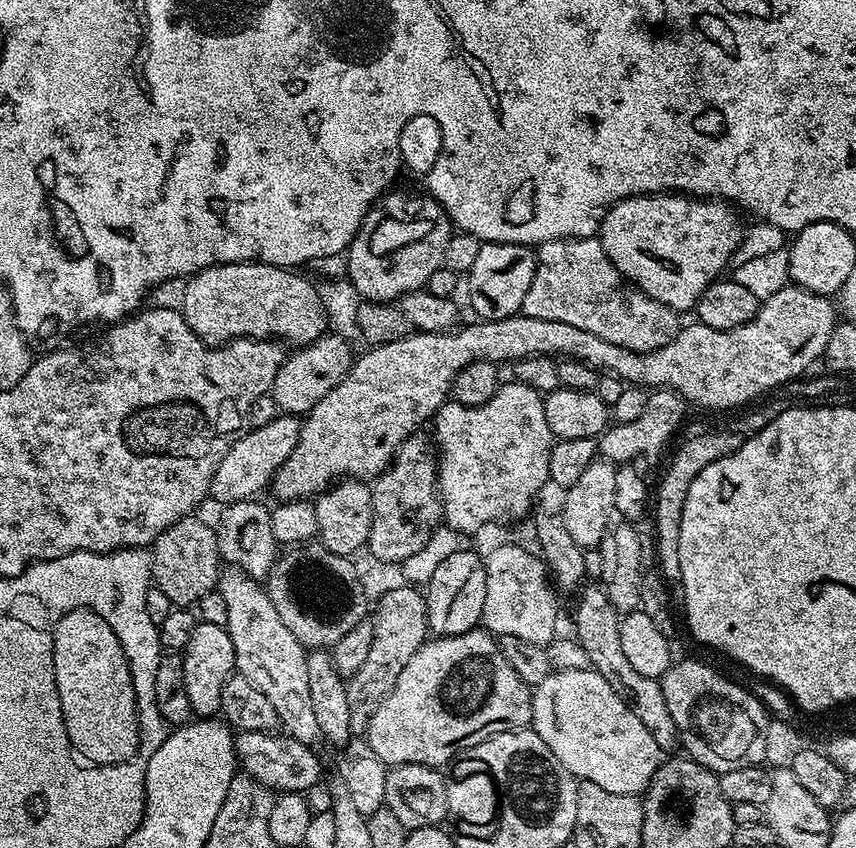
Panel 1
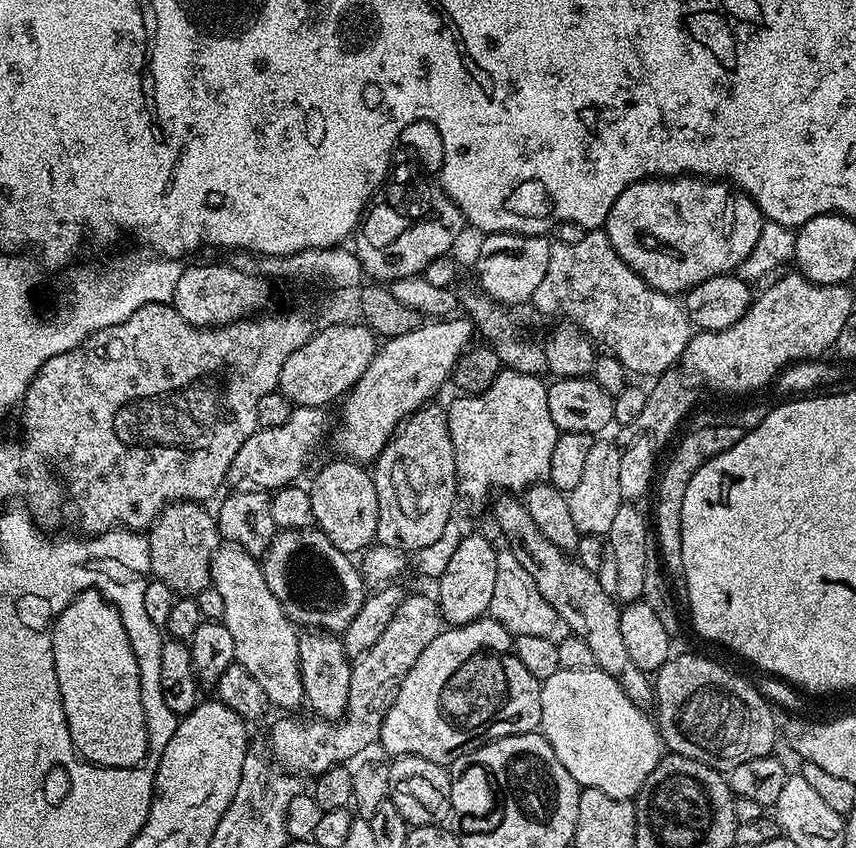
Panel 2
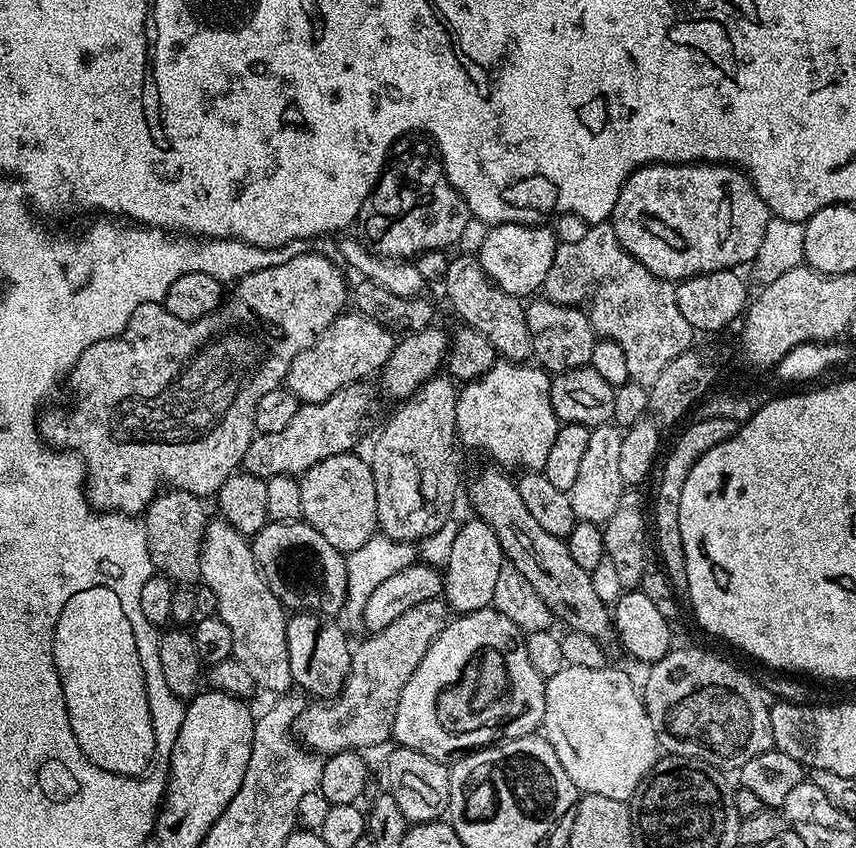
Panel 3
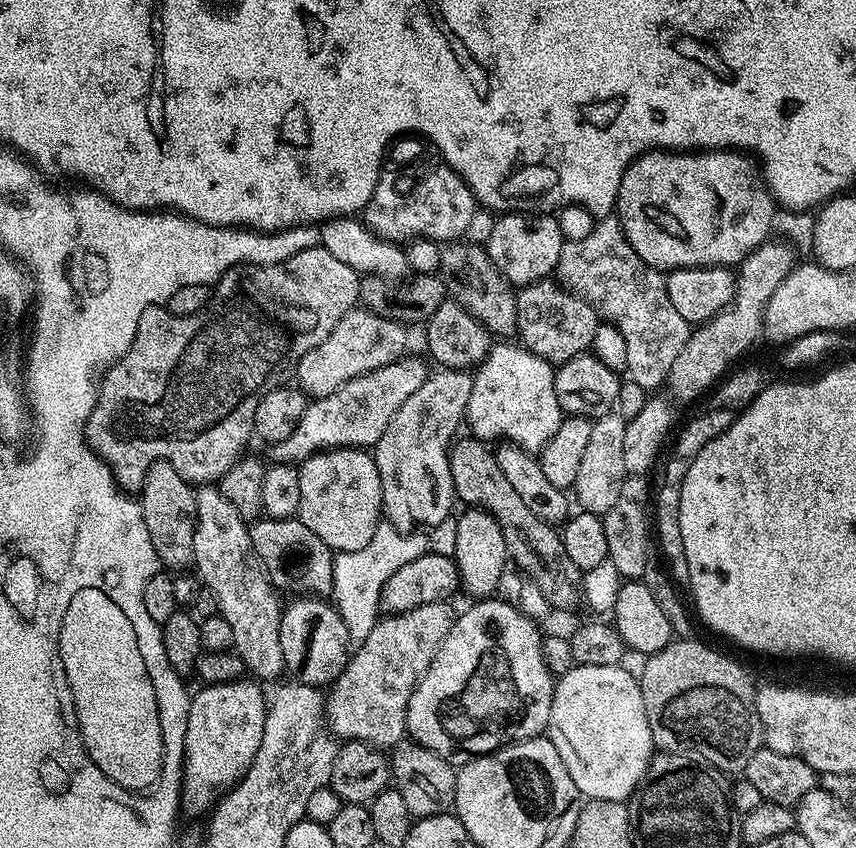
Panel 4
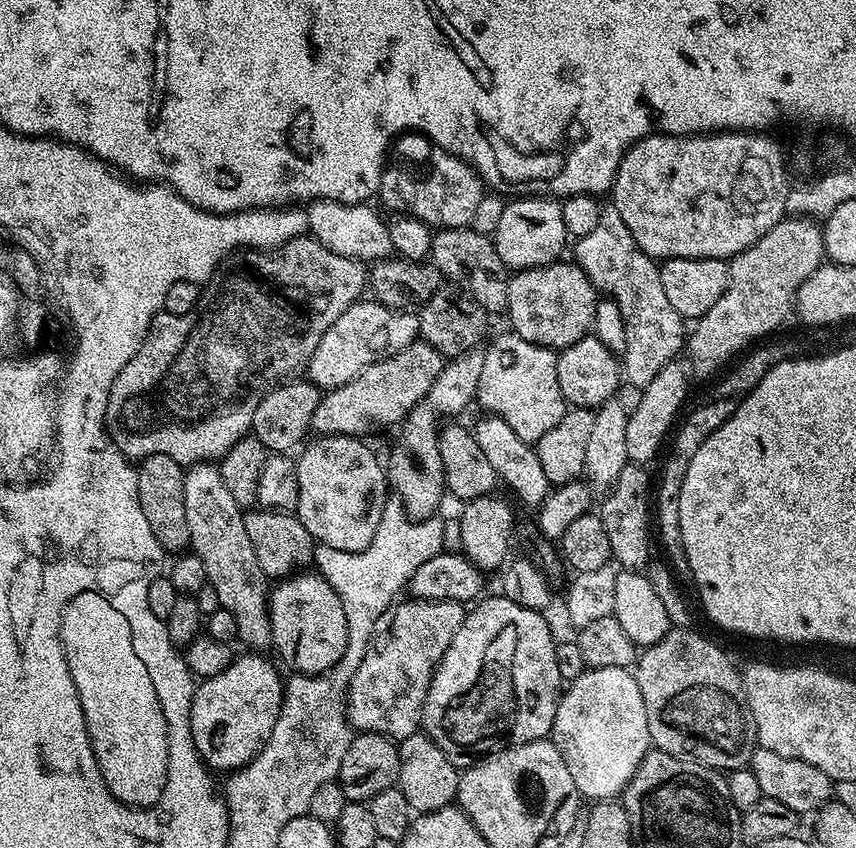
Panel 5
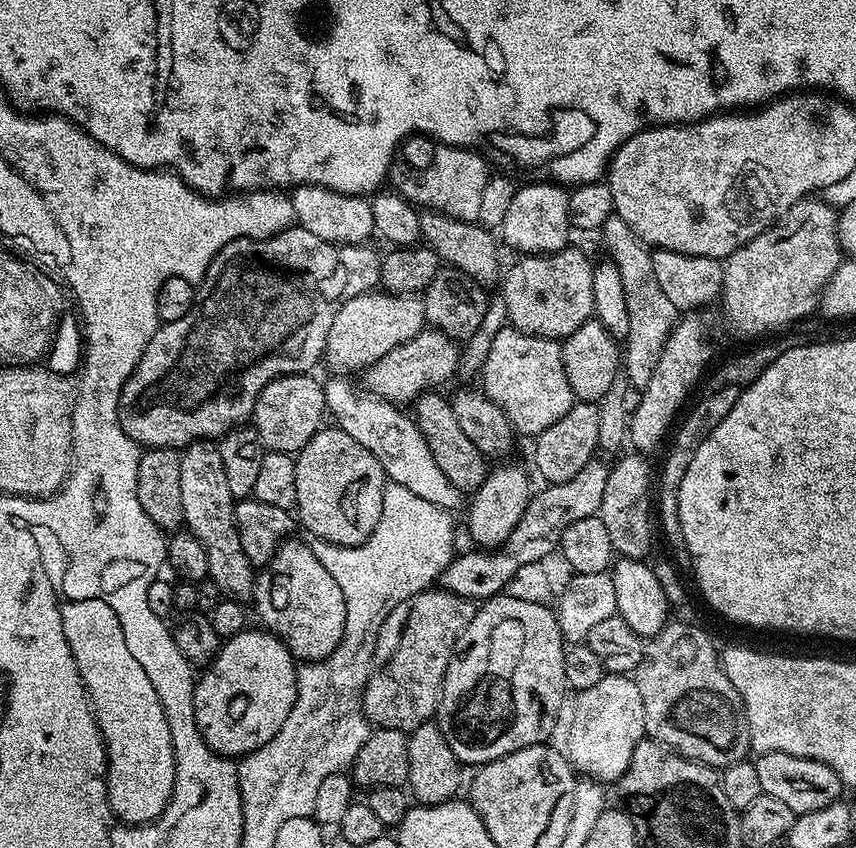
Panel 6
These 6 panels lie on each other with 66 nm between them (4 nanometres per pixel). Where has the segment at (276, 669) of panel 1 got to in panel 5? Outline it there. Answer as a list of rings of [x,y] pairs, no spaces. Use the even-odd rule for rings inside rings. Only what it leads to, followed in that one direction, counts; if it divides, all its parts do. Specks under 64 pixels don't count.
[[[209,461],[191,465],[185,471],[183,494],[186,498],[186,526],[190,530],[188,542],[191,551],[202,558],[206,566],[208,582],[214,586],[214,590],[218,590],[220,606],[230,610],[230,614],[234,614],[234,622],[238,622],[236,634],[239,643],[249,644],[252,647],[249,649],[252,650],[271,649],[272,627],[268,613],[270,584],[262,566],[258,566],[258,554],[254,554],[254,546],[250,546],[250,534],[246,534],[244,521],[245,513],[238,506],[238,502],[234,502],[234,494],[230,494],[230,490],[227,489],[219,467]]]

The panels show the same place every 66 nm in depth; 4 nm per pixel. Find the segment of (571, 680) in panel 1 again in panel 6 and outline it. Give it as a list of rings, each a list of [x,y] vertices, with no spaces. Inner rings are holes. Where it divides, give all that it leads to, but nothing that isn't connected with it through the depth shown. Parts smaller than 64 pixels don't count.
[[[606,674],[594,686],[579,693],[575,697],[576,709],[572,712],[572,729],[568,732],[568,748],[566,755],[574,765],[577,773],[601,782],[619,781],[630,766],[630,758],[634,754],[634,746],[645,739],[644,711],[642,710],[642,694],[638,694],[638,686],[631,675]]]

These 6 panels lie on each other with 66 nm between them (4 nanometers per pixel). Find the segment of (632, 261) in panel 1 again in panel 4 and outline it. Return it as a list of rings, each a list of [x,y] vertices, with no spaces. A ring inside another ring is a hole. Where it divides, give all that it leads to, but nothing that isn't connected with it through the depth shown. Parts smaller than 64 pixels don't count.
[[[649,150],[629,164],[616,195],[614,215],[620,221],[620,225],[630,242],[630,246],[634,246],[634,254],[638,254],[638,258],[642,258],[642,262],[646,262],[651,268],[671,270],[673,268],[739,266],[755,248],[760,247],[761,244],[769,239],[772,232],[772,219],[777,211],[778,205],[772,199],[772,193],[769,192],[767,184],[764,183],[764,177],[758,167],[757,161],[751,155],[739,150],[685,150],[683,152]]]

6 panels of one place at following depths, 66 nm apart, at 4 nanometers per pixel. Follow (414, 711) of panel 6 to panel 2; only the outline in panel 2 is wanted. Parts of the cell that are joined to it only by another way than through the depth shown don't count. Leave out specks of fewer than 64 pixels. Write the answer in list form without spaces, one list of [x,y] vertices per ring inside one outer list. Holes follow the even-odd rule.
[[[405,595],[402,603],[394,610],[390,624],[386,630],[382,630],[378,642],[374,642],[366,654],[352,660],[350,702],[346,706],[343,720],[316,724],[307,724],[304,720],[278,721],[268,736],[268,744],[272,747],[271,759],[285,772],[317,778],[336,765],[348,762],[346,760],[351,756],[366,751],[371,744],[375,745],[380,738],[382,722],[406,674],[410,674],[410,666],[418,662],[422,650],[426,650],[426,646],[438,638],[441,630],[440,605],[431,595]]]

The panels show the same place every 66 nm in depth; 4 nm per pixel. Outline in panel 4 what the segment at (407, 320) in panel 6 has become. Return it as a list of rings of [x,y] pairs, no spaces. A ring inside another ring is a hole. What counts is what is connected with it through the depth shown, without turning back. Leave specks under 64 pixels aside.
[[[357,306],[346,313],[342,322],[334,326],[326,339],[318,342],[314,350],[301,358],[294,373],[295,383],[312,398],[334,394],[334,390],[350,382],[350,378],[358,378],[370,370],[378,370],[401,359],[406,352],[404,347],[408,344],[408,332],[405,325],[382,318],[363,306]]]

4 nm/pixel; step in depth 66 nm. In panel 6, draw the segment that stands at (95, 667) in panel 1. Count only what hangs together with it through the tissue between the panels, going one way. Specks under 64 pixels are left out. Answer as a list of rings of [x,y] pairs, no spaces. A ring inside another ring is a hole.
[[[106,600],[70,601],[61,607],[60,613],[66,642],[74,654],[80,680],[84,683],[85,693],[91,700],[92,711],[95,712],[97,726],[104,740],[107,752],[108,804],[122,824],[151,824],[166,810],[176,777],[176,755],[170,734],[170,722],[162,710],[162,702],[154,690],[154,682],[146,678],[146,670],[142,670],[141,663],[127,649],[122,626],[119,625],[118,617],[110,612]]]

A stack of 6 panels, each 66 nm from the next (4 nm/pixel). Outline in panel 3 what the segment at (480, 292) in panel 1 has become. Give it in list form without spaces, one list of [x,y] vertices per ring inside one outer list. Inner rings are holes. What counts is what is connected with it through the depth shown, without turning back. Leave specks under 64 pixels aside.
[[[543,223],[535,224],[494,224],[482,242],[478,259],[482,270],[486,270],[494,283],[506,294],[521,298],[531,297],[543,289],[546,274],[550,274],[550,262],[554,262],[558,237]]]

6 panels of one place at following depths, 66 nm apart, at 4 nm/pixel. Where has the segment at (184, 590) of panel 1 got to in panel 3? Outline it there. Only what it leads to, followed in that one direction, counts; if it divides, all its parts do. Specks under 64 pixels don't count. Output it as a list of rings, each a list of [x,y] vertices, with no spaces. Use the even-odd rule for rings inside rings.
[[[168,488],[161,491],[152,500],[148,511],[143,513],[142,523],[148,532],[148,549],[153,569],[159,575],[168,577],[177,585],[184,586],[188,580],[196,580],[200,575],[200,551],[204,549],[204,531],[208,528],[209,513],[204,513],[205,501],[181,488]]]

